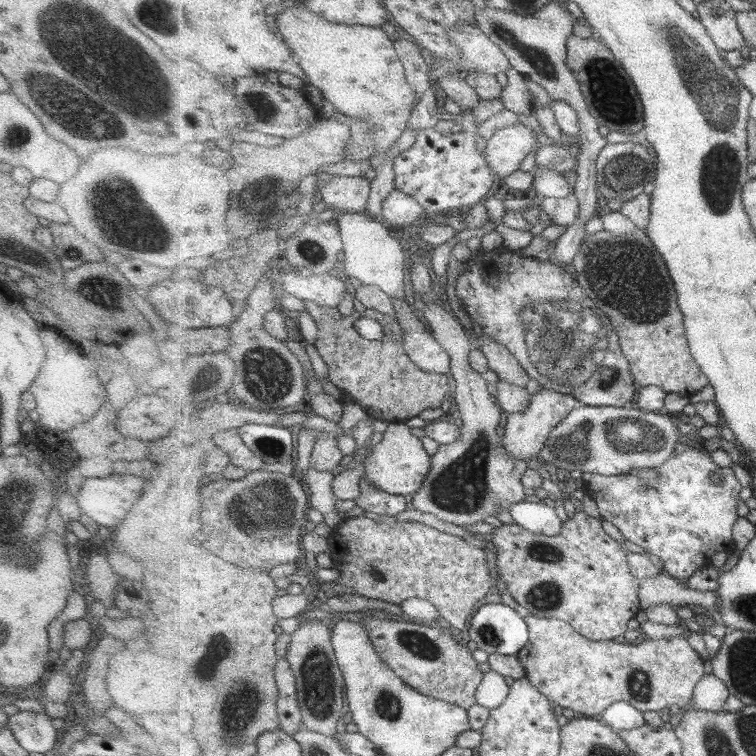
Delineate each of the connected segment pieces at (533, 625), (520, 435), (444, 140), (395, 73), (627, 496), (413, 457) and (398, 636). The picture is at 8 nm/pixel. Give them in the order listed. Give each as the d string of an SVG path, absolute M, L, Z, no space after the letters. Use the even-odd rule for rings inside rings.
M528 614L525 617L527 624L530 628L530 642L527 643L527 646L517 655L523 667L525 667L525 674L527 678L535 685L535 688L538 688L543 694L549 697L549 700L552 700L561 707L570 708L572 711L579 712L578 716L595 716L595 714L602 715L613 703L619 701L630 702L637 710L640 710L642 713L649 711L663 710L673 704L677 704L679 707L686 708L687 704L691 704L691 700L694 699L694 690L698 686L698 682L706 675L706 661L701 658L701 655L694 648L691 648L691 644L687 642L686 638L682 638L681 635L675 637L663 637L659 640L647 639L643 640L639 645L634 645L631 642L615 642L613 640L606 641L596 641L586 636L583 636L581 633L577 632L573 628L572 624L565 622L564 620L559 619L547 619L533 614Z
M539 389L530 396L530 405L523 412L509 414L506 426L501 435L504 438L505 449L514 457L523 460L539 458L542 449L550 439L551 431L555 430L572 411L580 405L580 400L573 394L565 394L553 389Z
M463 112L458 129L451 134L438 135L426 129L418 131L411 148L393 160L397 189L416 198L425 208L424 219L441 220L456 214L460 208L479 204L489 190L496 188L495 174L485 157L478 130L480 123L470 112Z
M291 8L277 16L279 32L285 36L284 40L289 48L301 58L301 68L305 70L309 82L321 88L325 92L325 98L333 104L336 112L346 115L351 119L365 120L367 124L376 126L373 131L375 140L375 156L387 154L387 150L401 138L401 134L407 130L407 124L412 118L416 106L415 89L411 87L406 77L406 68L395 48L395 37L389 36L381 28L365 25L337 24L311 12L309 8Z
M685 441L678 444L673 455L662 466L650 469L635 469L627 474L605 476L584 473L583 482L588 494L595 500L600 518L612 523L622 536L639 545L646 553L658 557L663 569L677 580L691 578L697 570L708 568L717 552L733 552L734 528L739 520L737 504L741 494L741 482L735 478L730 467L719 466L699 444ZM711 474L721 474L721 484L713 483Z
M390 423L384 431L382 441L374 445L371 452L370 456L361 464L366 471L367 478L373 484L377 484L379 488L383 488L385 492L393 495L410 497L417 493L423 487L427 480L427 475L431 472L432 457L423 448L423 442L415 434L411 434L411 427L407 423Z
M363 612L358 621L369 631L383 661L415 690L461 708L468 709L478 703L476 692L484 679L484 672L479 670L479 662L473 658L467 645L450 632L435 624L387 619L378 612Z

